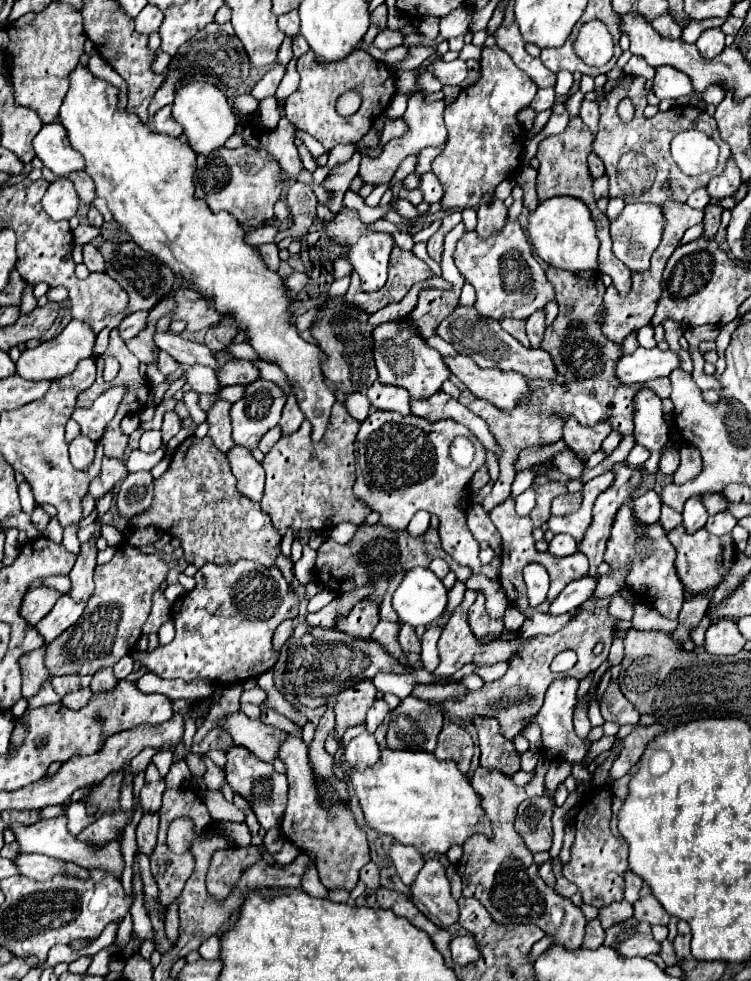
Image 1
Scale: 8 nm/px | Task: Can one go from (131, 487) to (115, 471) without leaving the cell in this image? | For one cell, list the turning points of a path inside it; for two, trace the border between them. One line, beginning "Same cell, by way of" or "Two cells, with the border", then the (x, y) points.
Two cells, with the border (115, 490), (116, 488), (118, 488), (119, 485), (121, 485), (121, 483), (125, 480), (125, 477), (129, 473)

